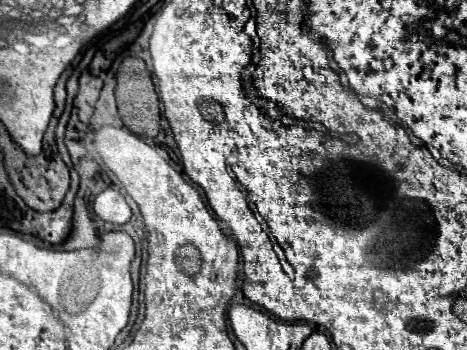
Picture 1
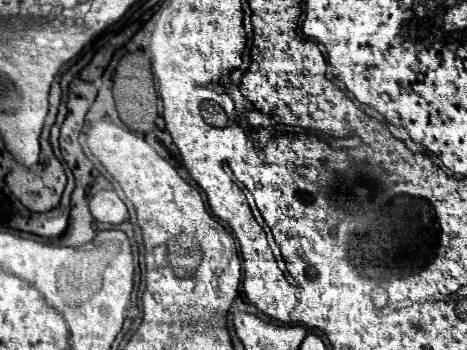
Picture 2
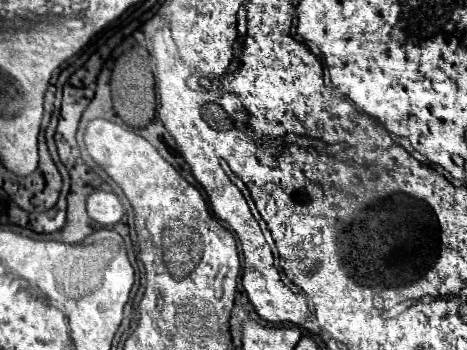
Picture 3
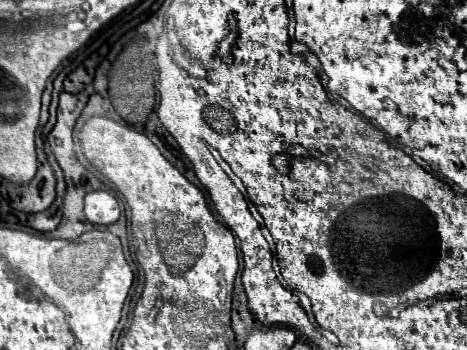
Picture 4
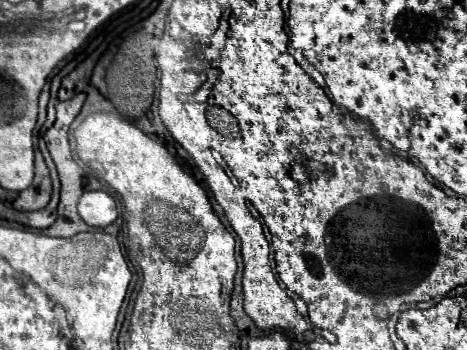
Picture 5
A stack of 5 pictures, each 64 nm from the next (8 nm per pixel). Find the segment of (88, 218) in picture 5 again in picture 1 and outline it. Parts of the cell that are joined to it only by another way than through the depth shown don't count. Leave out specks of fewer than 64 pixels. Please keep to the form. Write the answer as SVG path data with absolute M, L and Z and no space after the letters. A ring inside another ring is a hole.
M108 188L104 192L100 192L94 198L94 214L104 220L104 222L112 222L112 224L126 224L130 220L130 206L126 204L126 200L122 198L122 194L114 188Z

